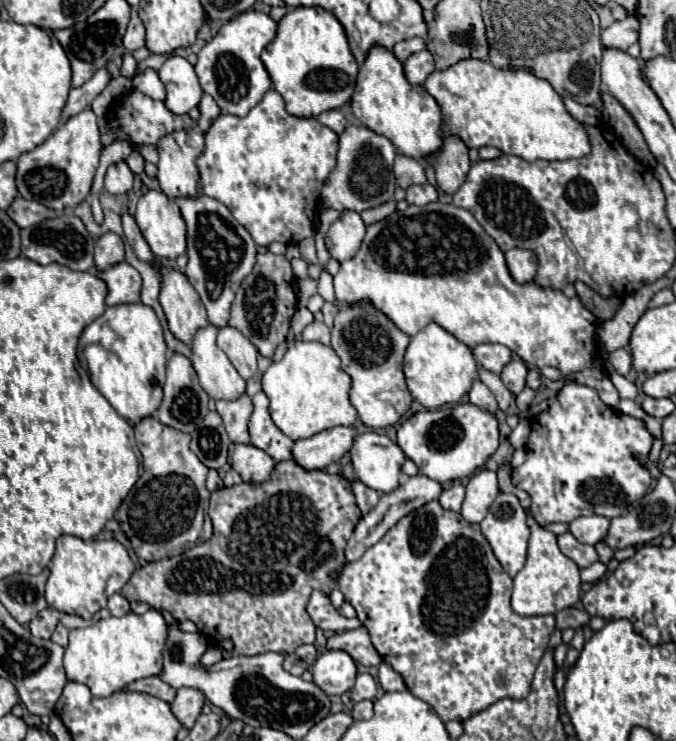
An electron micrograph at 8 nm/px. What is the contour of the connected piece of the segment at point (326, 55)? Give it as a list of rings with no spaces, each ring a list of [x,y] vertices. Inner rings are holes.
[[[295,7],[279,21],[277,37],[261,53],[275,91],[285,99],[295,117],[319,117],[323,111],[341,109],[355,93],[357,59],[349,49],[343,25],[321,7]]]

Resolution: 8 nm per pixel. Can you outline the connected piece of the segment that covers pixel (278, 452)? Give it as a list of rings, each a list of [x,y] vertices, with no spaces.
[[[263,391],[253,395],[253,415],[249,421],[249,435],[251,435],[251,445],[269,453],[277,463],[291,459],[293,441],[285,437],[271,421],[269,399]]]

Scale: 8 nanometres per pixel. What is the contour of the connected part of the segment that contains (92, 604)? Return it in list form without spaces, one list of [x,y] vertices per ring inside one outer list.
[[[61,535],[57,539],[57,551],[51,559],[49,571],[51,575],[47,579],[45,591],[49,607],[71,615],[81,615],[83,619],[91,619],[99,609],[107,605],[107,599],[113,593],[119,593],[123,589],[123,585],[133,575],[135,565],[127,549],[115,539],[83,541],[73,535]]]

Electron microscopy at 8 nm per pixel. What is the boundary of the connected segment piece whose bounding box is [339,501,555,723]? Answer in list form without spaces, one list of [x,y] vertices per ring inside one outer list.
[[[429,501],[423,507],[415,509],[413,513],[405,515],[401,521],[397,521],[397,525],[391,527],[381,541],[377,541],[373,547],[369,547],[361,559],[349,563],[343,569],[341,579],[339,579],[339,589],[343,591],[345,601],[349,601],[355,607],[357,617],[365,625],[365,629],[369,631],[371,641],[373,641],[377,653],[383,657],[385,663],[389,663],[405,679],[407,689],[415,697],[419,697],[425,703],[429,703],[445,723],[451,721],[451,719],[465,721],[467,717],[475,715],[477,711],[487,709],[489,705],[497,703],[499,699],[505,699],[505,697],[523,699],[529,693],[529,687],[531,687],[531,681],[533,681],[533,673],[535,673],[535,665],[539,663],[539,659],[547,651],[547,641],[549,641],[551,633],[555,631],[555,617],[553,615],[541,615],[541,617],[517,615],[511,609],[511,603],[509,603],[509,599],[511,599],[511,585],[513,585],[513,579],[503,571],[501,563],[493,555],[491,545],[485,539],[485,535],[481,533],[479,525],[465,521],[461,513],[443,509],[439,505],[439,501]]]

